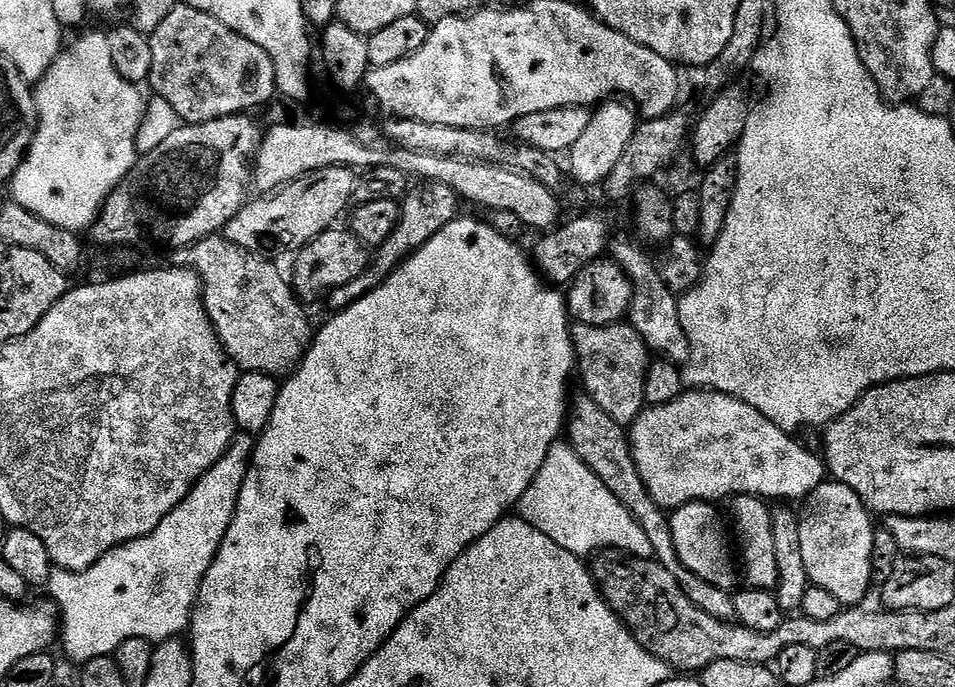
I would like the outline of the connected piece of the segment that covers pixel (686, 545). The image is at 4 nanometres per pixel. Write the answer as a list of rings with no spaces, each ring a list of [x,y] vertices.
[[[697,502],[677,508],[671,513],[670,530],[674,534],[674,550],[678,550],[678,558],[682,566],[686,566],[686,570],[710,582],[710,586],[732,590],[737,587],[735,584],[736,576],[738,580],[738,564],[734,559],[733,549],[732,552],[728,549],[730,536],[726,531],[725,521],[723,524],[719,514],[712,508],[715,507],[711,503]]]

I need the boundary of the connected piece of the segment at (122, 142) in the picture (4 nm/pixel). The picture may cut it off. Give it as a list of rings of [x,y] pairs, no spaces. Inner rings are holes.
[[[88,32],[73,48],[65,47],[49,72],[35,85],[36,137],[24,160],[12,175],[11,199],[18,206],[38,214],[46,222],[77,234],[91,229],[104,199],[115,190],[136,165],[135,136],[145,113],[146,96],[114,66],[108,32]]]

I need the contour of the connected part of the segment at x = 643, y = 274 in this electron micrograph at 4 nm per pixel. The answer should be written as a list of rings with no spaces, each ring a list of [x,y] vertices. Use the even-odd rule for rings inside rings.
[[[613,239],[610,244],[611,259],[615,260],[618,266],[622,266],[632,283],[632,305],[626,317],[627,323],[631,324],[634,330],[638,330],[640,337],[657,357],[682,366],[690,358],[690,342],[678,318],[680,301],[677,293],[666,286],[657,261],[648,257],[649,249],[641,246],[635,239],[632,240]]]

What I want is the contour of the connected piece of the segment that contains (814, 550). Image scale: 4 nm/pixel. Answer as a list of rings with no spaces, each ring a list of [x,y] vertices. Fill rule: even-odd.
[[[831,478],[825,479],[816,490],[806,499],[803,505],[804,512],[800,516],[800,537],[802,538],[802,559],[806,566],[806,574],[809,581],[815,587],[834,594],[842,606],[860,606],[865,603],[868,591],[874,588],[872,579],[872,559],[874,558],[874,538],[876,537],[877,525],[872,524],[873,513],[868,507],[850,490],[850,486],[840,483]]]

